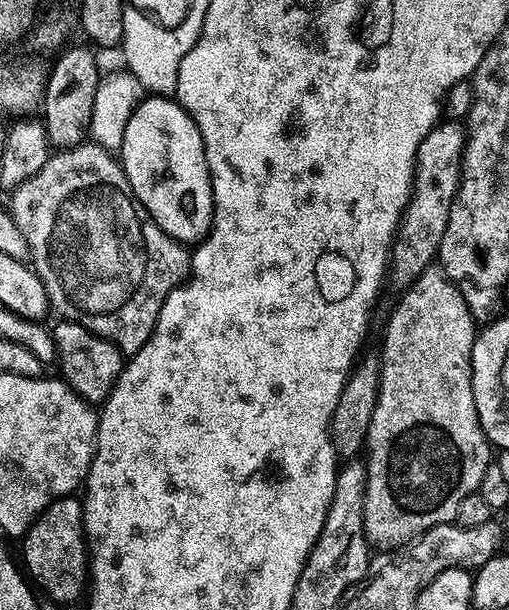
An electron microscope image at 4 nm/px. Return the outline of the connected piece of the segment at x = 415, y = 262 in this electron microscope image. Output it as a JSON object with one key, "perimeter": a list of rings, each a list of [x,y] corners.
{"perimeter":[[[441,120],[427,132],[427,136],[423,136],[423,144],[419,144],[413,168],[413,188],[397,224],[387,263],[388,281],[393,281],[397,288],[411,285],[423,271],[430,269],[432,262],[429,261],[437,258],[443,232],[447,232],[447,216],[461,179],[461,155],[466,137],[466,127],[460,121]]]}

